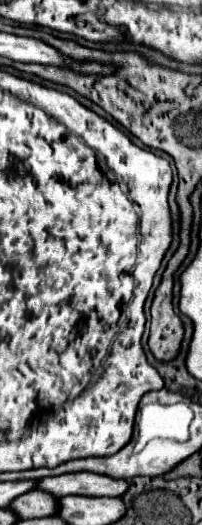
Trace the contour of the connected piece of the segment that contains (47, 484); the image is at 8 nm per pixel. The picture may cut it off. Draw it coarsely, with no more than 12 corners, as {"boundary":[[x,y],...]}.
{"boundary":[[96,473],[40,479],[50,495],[120,497],[128,481]]}

